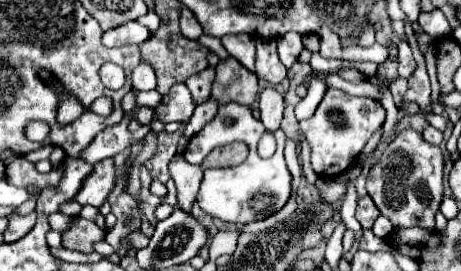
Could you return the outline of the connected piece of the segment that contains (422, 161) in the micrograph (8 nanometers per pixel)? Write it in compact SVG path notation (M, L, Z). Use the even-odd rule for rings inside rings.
M415 130L401 132L367 174L367 192L375 206L393 222L393 228L435 228L435 212L443 198L443 152L431 146Z

